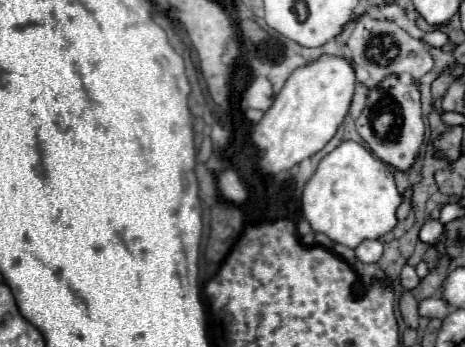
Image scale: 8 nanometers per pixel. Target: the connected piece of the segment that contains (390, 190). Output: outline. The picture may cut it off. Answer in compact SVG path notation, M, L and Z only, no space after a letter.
M344 140L320 160L304 188L300 210L312 232L322 232L336 244L356 248L362 240L380 238L398 224L396 208L400 202L402 196L388 164L368 152L362 144Z

